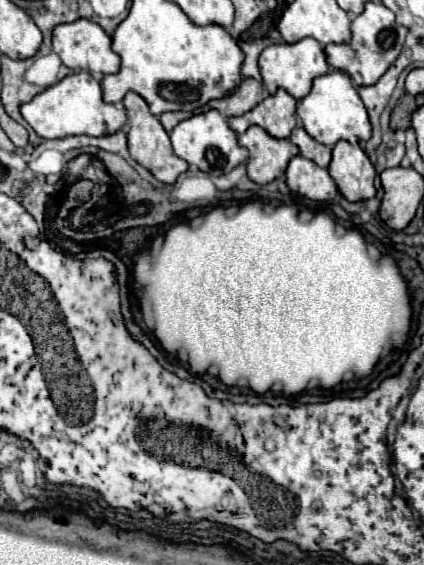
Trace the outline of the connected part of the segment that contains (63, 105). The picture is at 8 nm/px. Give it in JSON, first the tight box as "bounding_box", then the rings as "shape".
{"bounding_box":[20,70,126,138],"shape":[[[86,70],[70,74],[58,84],[36,94],[28,104],[20,106],[20,112],[42,138],[64,138],[78,134],[106,136],[116,134],[126,124],[126,110],[116,104],[104,104],[100,82]]]}

